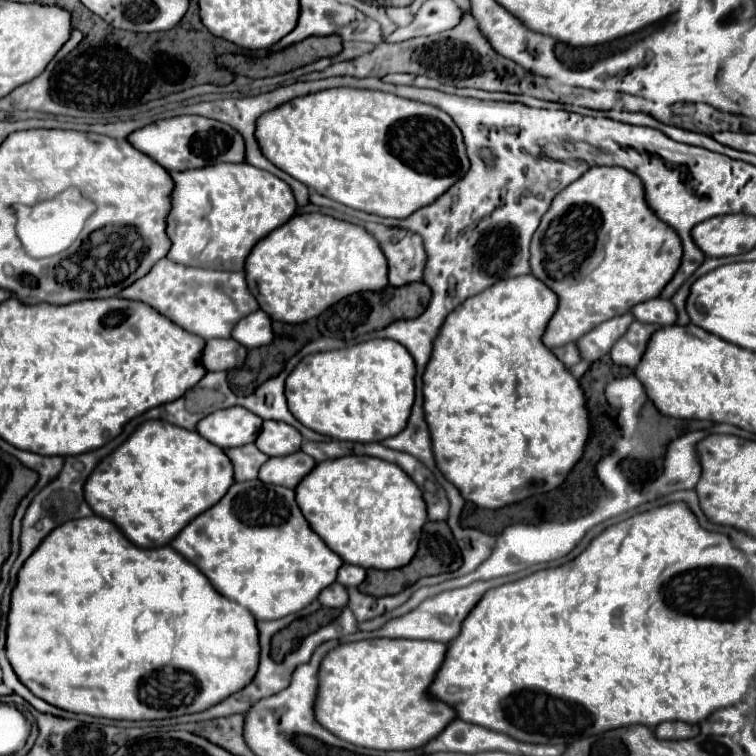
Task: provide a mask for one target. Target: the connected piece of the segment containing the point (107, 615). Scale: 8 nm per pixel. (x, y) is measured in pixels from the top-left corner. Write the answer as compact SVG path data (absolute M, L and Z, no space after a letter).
M94 515L78 521L74 519L50 531L50 535L42 539L42 547L38 547L38 551L34 551L34 555L30 555L30 559L26 559L26 563L18 571L16 585L10 593L6 657L10 659L10 665L14 667L14 673L18 675L20 683L28 687L36 697L44 699L46 703L58 709L72 711L72 713L86 713L92 717L106 717L106 719L154 721L154 719L168 719L168 717L180 717L186 713L204 711L206 707L216 705L226 695L232 695L234 691L240 691L246 683L250 683L250 679L254 679L258 669L258 629L256 629L256 619L250 615L250 611L238 607L238 603L228 601L224 595L214 591L214 587L198 571L198 567L194 567L190 561L178 555L170 545L156 547L156 549L140 549L132 541L128 541L114 523Z

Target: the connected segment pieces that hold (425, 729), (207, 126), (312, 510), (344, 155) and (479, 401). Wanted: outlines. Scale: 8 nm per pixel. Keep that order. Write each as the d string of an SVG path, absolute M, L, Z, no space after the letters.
M370 639L340 645L338 649L330 651L326 659L322 659L322 667L318 669L318 695L314 703L318 723L336 733L340 739L368 749L404 751L428 743L456 717L452 707L432 699L428 693L428 685L432 683L434 673L440 669L444 653L446 643L436 641Z
M180 115L180 117L156 121L142 129L132 131L126 139L134 147L138 147L138 151L150 155L150 159L166 167L168 171L186 171L186 169L206 167L212 163L244 161L244 139L226 123L198 117L198 115Z
M346 455L342 459L326 459L302 479L294 489L296 503L310 523L312 531L346 563L360 565L364 569L396 569L406 565L418 547L418 535L426 521L426 505L416 483L394 463L380 461L376 457Z
M324 89L282 103L274 111L258 117L256 135L264 157L308 189L352 209L380 217L402 219L412 215L418 207L430 205L452 183L464 177L470 165L462 133L442 109L370 89Z
M534 275L502 279L460 303L444 319L438 339L434 339L430 363L422 377L434 461L460 495L478 507L500 509L552 491L582 457L590 433L584 391L552 351L542 345L542 333L556 307L556 293Z

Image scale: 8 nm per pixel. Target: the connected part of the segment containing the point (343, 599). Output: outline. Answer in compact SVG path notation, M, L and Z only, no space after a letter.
M332 583L330 587L326 587L326 591L322 591L322 595L318 595L318 601L326 607L344 607L348 603L346 587L342 587L340 583Z

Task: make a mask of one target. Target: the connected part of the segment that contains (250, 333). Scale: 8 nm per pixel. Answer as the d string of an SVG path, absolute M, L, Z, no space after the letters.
M260 309L254 311L254 313L250 313L250 315L246 315L246 319L240 319L236 323L232 339L238 341L238 343L242 343L248 349L268 345L272 341L270 319Z

